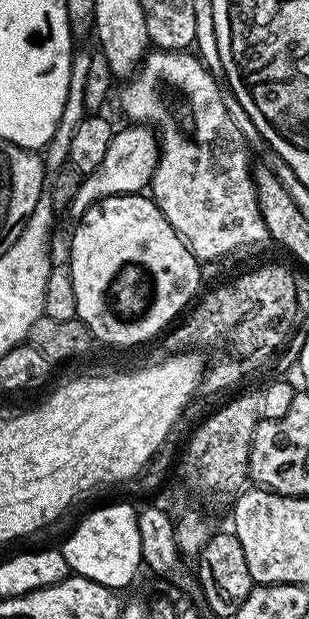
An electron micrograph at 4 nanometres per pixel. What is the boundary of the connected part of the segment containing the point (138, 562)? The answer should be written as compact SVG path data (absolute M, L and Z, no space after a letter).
M125 502L103 506L89 513L61 546L68 569L99 585L120 590L131 583L143 566L141 534L137 527L138 511Z

